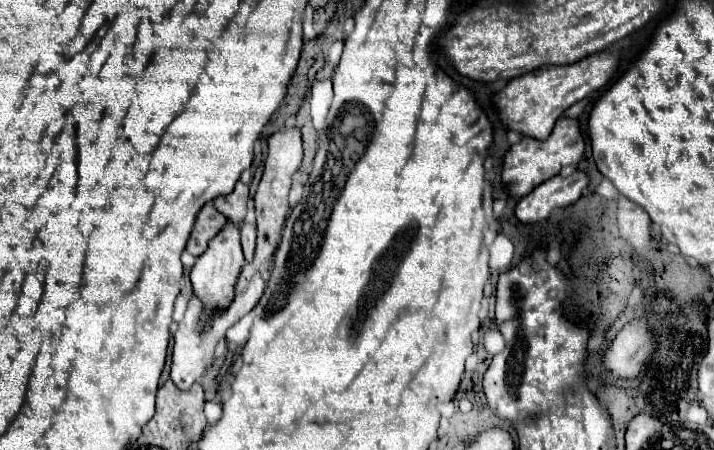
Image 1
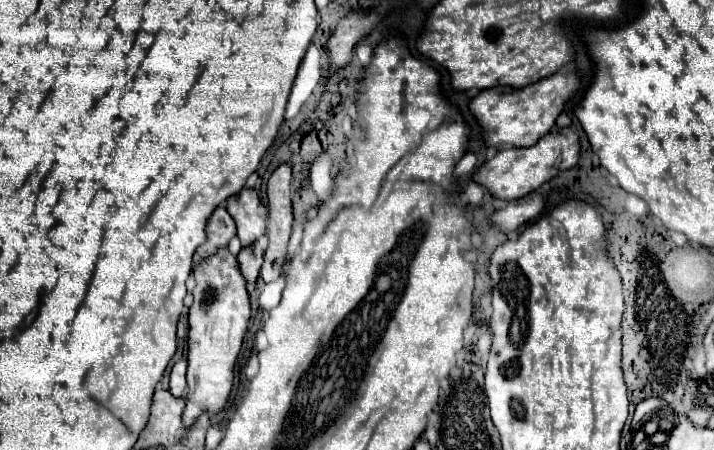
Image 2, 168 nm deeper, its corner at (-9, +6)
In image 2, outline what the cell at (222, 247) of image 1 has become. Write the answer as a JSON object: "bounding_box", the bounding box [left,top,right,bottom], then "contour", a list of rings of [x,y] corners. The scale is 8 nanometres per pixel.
{"bounding_box":[182,247,250,427],"contour":[[[226,247],[196,265],[194,279],[194,301],[188,313],[188,391],[184,395],[186,407],[182,411],[184,427],[194,427],[202,413],[214,417],[224,409],[234,383],[234,363],[250,321],[246,283],[238,271],[236,257],[230,255]]]}

